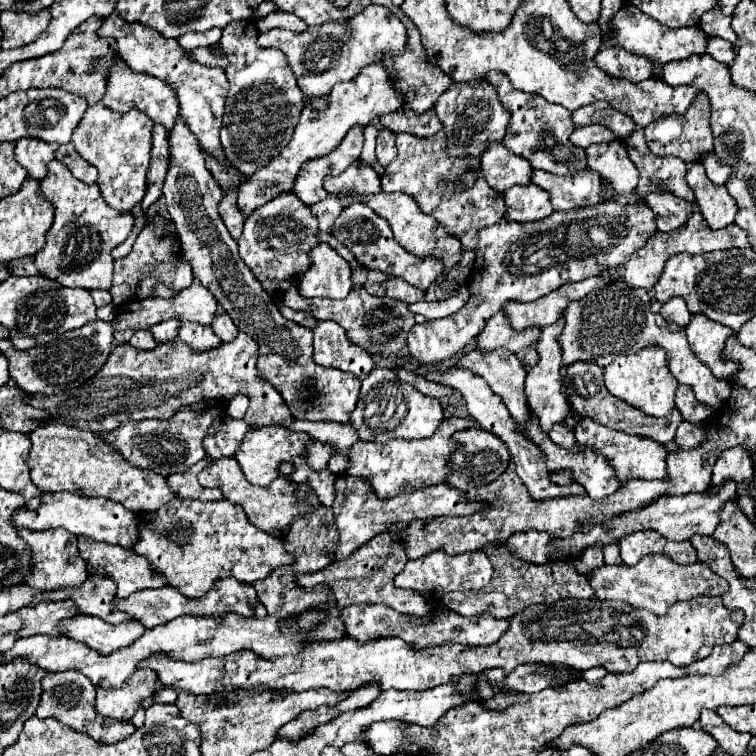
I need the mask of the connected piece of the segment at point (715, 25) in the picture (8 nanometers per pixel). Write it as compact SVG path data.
M719 7L707 11L701 21L699 21L699 27L707 33L707 35L715 35L715 37L723 37L727 41L735 41L737 35L735 31L731 29L731 17L729 15L723 15Z

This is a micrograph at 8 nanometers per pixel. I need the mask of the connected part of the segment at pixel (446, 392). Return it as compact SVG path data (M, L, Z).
M397 369L397 375L401 381L407 381L411 383L415 389L419 389L423 395L429 395L429 397L435 397L435 399L441 399L441 397L449 397L453 393L451 387L443 387L439 383L433 383L433 381L427 381L423 377L417 377L415 373L411 371L405 371L405 369Z

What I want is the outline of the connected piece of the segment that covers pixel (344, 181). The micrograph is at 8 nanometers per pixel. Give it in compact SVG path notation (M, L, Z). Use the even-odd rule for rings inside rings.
M355 161L347 173L341 173L339 177L327 177L325 179L325 191L329 195L337 195L341 191L359 193L359 197L375 195L381 191L381 177L363 161Z

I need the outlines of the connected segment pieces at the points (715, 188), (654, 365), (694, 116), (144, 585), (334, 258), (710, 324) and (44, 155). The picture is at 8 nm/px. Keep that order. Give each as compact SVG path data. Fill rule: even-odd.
M693 163L687 171L687 183L695 193L695 201L709 229L723 229L735 221L737 205L725 185L713 185L701 163Z
M641 349L635 355L619 355L611 365L603 369L603 379L609 393L629 403L631 407L637 407L645 415L667 417L675 409L675 389L679 383L667 369L663 349Z
M699 93L699 97L695 97L695 101L691 103L691 109L687 109L685 115L661 117L659 121L645 127L647 147L655 155L673 155L673 157L683 159L685 163L691 163L691 161L699 159L701 155L713 151L713 135L711 135L711 127L709 127L709 117L711 117L709 97L705 93Z
M79 537L79 555L91 565L107 571L107 575L117 583L119 599L125 599L127 591L165 587L165 579L161 575L153 575L151 563L131 549Z
M317 243L311 249L311 269L299 283L303 297L345 299L351 291L351 269L347 261L329 245Z
M693 315L691 323L687 325L687 339L691 351L697 355L701 363L705 363L715 377L729 381L735 375L737 365L733 361L725 361L721 357L725 341L733 335L733 331L717 321L711 321L703 315Z
M23 137L17 141L15 147L15 159L19 165L23 165L29 173L29 177L43 179L47 173L47 163L55 159L55 149L59 145L47 145L45 141L33 139L33 137Z

